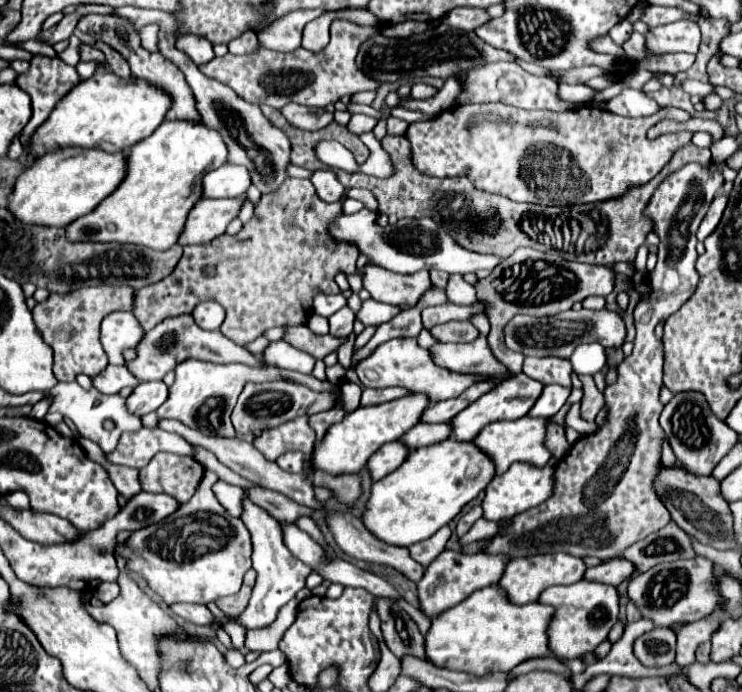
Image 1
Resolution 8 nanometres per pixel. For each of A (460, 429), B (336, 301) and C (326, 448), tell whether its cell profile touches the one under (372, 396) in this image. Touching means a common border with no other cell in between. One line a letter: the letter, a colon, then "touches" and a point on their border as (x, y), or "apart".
A: apart
B: apart
C: touches (386, 401)

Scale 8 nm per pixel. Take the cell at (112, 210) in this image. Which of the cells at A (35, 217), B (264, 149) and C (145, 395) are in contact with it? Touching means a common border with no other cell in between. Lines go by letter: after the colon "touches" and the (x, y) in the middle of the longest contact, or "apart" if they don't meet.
A: touches (105, 196)
B: touches (221, 138)
C: apart

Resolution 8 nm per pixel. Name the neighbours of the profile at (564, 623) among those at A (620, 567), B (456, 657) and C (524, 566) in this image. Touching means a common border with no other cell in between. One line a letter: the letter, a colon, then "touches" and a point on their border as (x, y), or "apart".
A: touches (599, 582)
B: touches (547, 624)
C: touches (558, 584)

